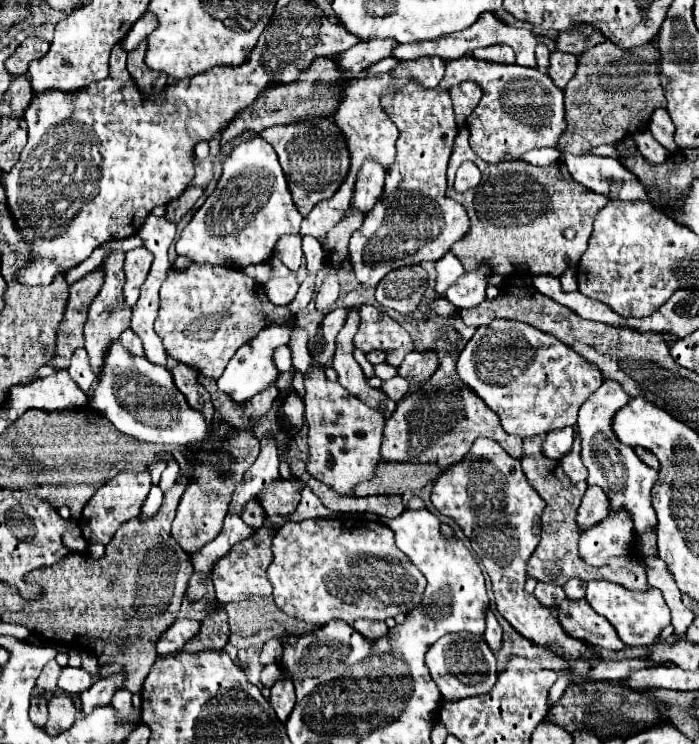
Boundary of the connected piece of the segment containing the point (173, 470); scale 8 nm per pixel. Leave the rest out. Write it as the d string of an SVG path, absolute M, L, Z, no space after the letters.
M160 453L158 457L160 457L160 459L166 459L167 463L167 467L159 481L160 489L165 492L178 483L177 480L180 476L180 467L176 459L174 459L174 457L170 457L168 453Z

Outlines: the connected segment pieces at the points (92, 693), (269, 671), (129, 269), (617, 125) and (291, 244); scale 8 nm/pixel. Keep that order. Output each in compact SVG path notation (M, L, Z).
M126 671L120 673L112 673L106 679L100 679L96 685L92 685L88 691L84 691L82 697L82 711L84 715L92 713L92 709L96 705L108 705L112 695L120 689L120 685L124 685L126 681Z
M266 665L260 675L260 681L264 687L272 687L280 679L280 675L282 675L282 669L278 665Z
M138 247L126 253L126 261L124 261L124 273L126 273L126 285L124 285L124 303L128 307L134 307L138 301L138 293L140 287L150 271L152 265L152 253L146 247Z
M604 41L580 55L578 71L564 87L568 133L560 141L560 151L584 155L598 145L622 141L646 129L652 111L666 107L660 83L660 51L652 47L652 53L656 53L656 59L646 61L630 49L620 49L612 41Z
M288 235L288 237L280 237L280 241L276 243L276 253L274 253L288 269L292 269L292 273L298 271L300 263L302 263L302 235Z

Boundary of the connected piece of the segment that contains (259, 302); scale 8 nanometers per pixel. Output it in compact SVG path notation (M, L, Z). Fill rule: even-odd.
M190 265L184 271L170 269L168 279L164 281L160 289L160 311L154 323L156 333L164 341L164 349L168 355L176 357L178 361L196 367L200 373L218 379L222 371L226 369L228 361L236 353L236 349L250 341L260 329L264 329L270 323L268 317L268 297L264 291L264 285L246 277L244 273L230 269L230 267L220 267L220 265Z

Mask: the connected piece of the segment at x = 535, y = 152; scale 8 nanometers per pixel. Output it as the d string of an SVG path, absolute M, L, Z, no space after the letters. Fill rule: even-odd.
M547 147L532 149L532 151L524 153L524 157L506 157L506 161L515 159L524 159L524 161L540 167L547 167L552 164L552 161L556 161L556 159L552 159L552 148Z

